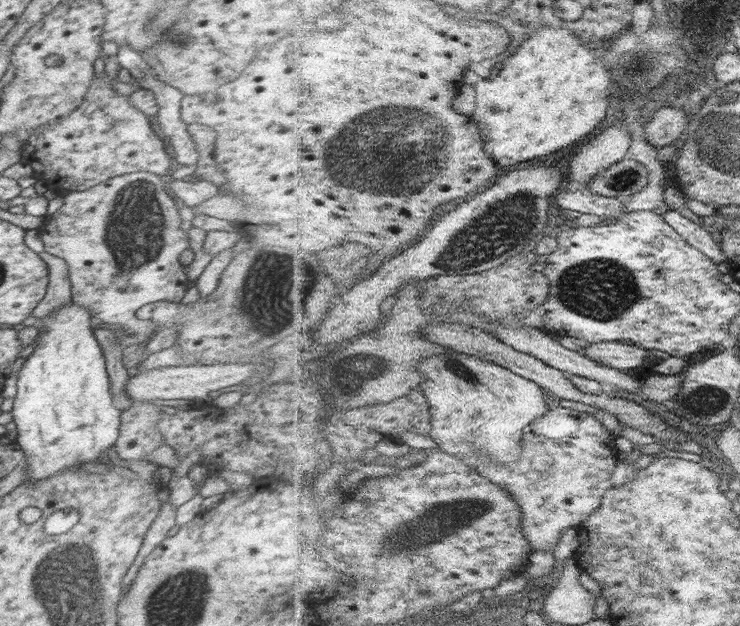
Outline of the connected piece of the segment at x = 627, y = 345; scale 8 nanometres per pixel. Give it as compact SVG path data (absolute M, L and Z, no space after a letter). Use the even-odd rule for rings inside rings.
M612 341L589 343L582 353L590 358L626 371L646 362L648 349L632 342Z

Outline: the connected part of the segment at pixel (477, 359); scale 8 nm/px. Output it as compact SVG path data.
M454 350L448 352L448 356L438 355L427 358L421 364L421 371L423 372L423 376L427 378L427 380L421 384L421 387L426 394L426 399L431 403L431 411L433 412L433 430L430 437L438 444L439 449L457 455L458 457L462 457L468 462L473 461L473 457L475 457L476 453L486 450L492 458L496 458L498 463L502 463L502 465L506 465L506 467L508 467L508 465L516 465L516 463L522 459L522 455L524 455L522 441L524 441L526 428L530 426L534 420L543 418L543 416L546 416L551 411L551 408L548 405L548 400L546 400L546 394L544 394L543 386L540 386L535 380L530 380L528 377L522 376L520 373L506 368L497 361L488 360L486 356L468 355L467 353L460 353Z

